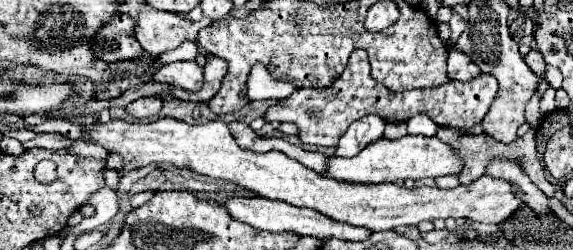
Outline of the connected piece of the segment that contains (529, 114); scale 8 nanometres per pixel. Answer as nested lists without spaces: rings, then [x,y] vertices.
[[[534,96],[534,100],[530,100],[530,104],[526,106],[526,122],[530,124],[530,126],[538,126],[540,124],[540,120],[542,120],[542,116],[540,116],[540,112],[538,112],[538,96]]]

